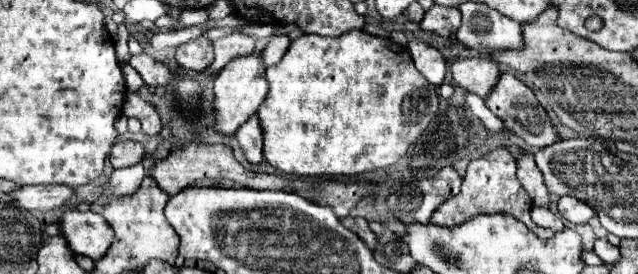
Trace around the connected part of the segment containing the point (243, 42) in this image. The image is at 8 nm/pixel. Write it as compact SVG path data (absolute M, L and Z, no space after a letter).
M230 34L226 38L220 38L214 42L214 60L202 74L216 76L228 62L232 62L238 56L246 56L252 50L254 50L254 38L252 36Z

